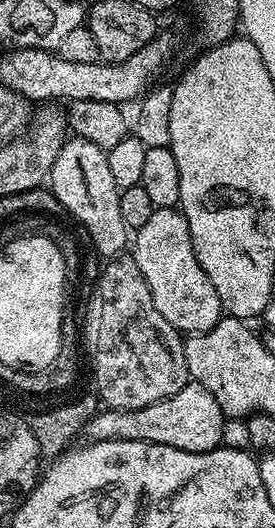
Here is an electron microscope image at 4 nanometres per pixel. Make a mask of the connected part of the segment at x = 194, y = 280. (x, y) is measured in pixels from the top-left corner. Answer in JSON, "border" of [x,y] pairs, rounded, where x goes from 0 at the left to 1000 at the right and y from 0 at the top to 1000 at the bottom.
{"border":[[[647,394],[560,396],[553,413],[484,441],[480,483],[509,519],[524,519],[524,534],[538,534],[538,549],[553,549],[567,587],[651,629],[753,629],[807,604],[807,574],[713,489],[684,420]]]}

